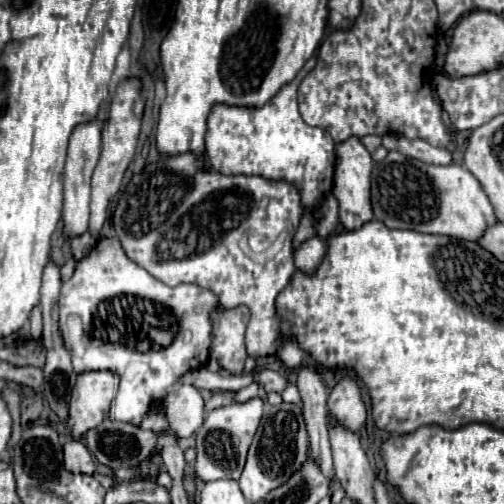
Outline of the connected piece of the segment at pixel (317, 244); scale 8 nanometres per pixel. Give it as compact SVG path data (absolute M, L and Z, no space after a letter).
M313 237L307 239L295 253L295 267L307 275L315 273L317 267L321 265L323 257L327 251L327 239L323 237Z

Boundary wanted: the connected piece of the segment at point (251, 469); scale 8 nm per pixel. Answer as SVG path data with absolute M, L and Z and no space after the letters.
M281 403L275 407L265 405L261 425L253 437L247 463L239 479L239 487L243 495L251 503L255 503L255 501L261 501L271 489L283 485L307 459L307 445L309 445L309 435L307 435L299 405L293 405L293 403Z

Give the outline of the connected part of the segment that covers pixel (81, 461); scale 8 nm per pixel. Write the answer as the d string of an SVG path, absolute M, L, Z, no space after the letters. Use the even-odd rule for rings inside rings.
M75 439L67 441L67 445L63 445L63 455L65 455L65 469L67 471L93 475L93 471L95 471L93 455L83 445L83 441L75 441Z

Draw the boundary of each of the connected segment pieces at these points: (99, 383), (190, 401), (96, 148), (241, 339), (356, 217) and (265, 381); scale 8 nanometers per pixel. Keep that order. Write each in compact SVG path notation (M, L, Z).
M85 371L77 375L69 407L69 425L75 439L87 429L97 427L109 415L109 405L117 389L119 377L111 371Z
M181 385L167 393L165 399L165 417L169 423L169 429L179 437L191 437L205 419L203 411L203 397L199 389L193 385Z
M95 117L87 123L79 123L69 139L67 149L67 161L65 161L65 173L63 173L63 185L65 185L65 203L63 203L63 223L67 237L81 235L87 231L89 223L89 199L91 199L91 171L95 169L95 163L101 155L101 121Z
M239 305L235 309L217 309L211 313L213 343L211 357L215 357L231 375L241 375L247 359L245 351L245 327L249 321L249 309Z
M359 137L345 139L343 143L337 145L337 167L335 167L333 197L339 201L339 221L349 231L359 229L363 223L373 219L371 195L369 195L369 189L371 189L371 169L373 169L371 153L363 147Z
M261 369L255 373L253 377L255 381L259 381L261 385L265 385L267 391L283 391L287 385L289 385L289 379L277 371L271 371L271 369Z

